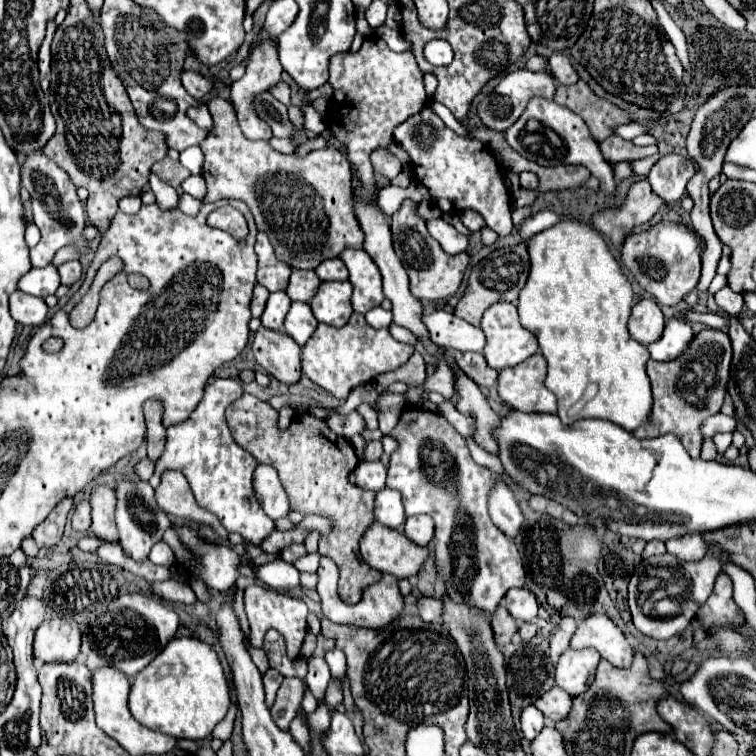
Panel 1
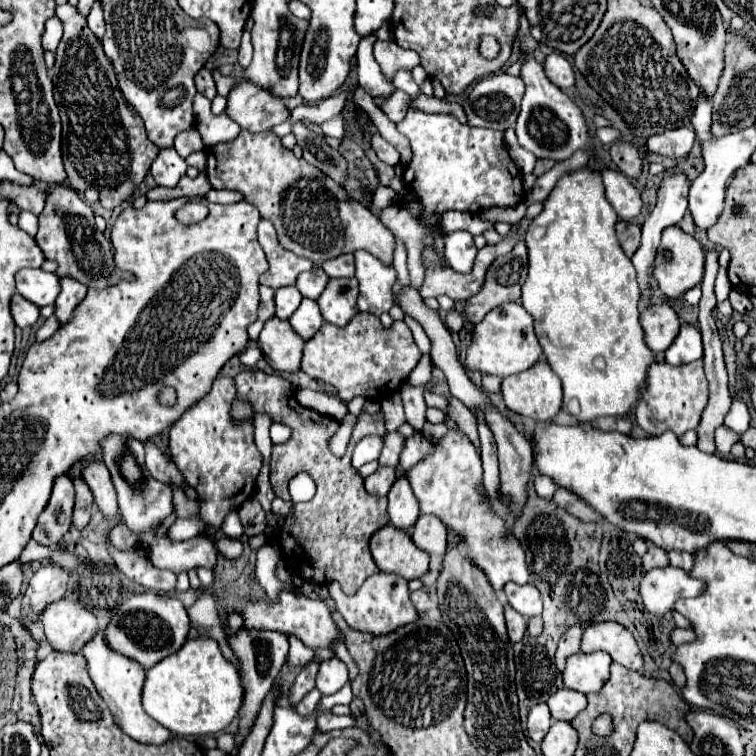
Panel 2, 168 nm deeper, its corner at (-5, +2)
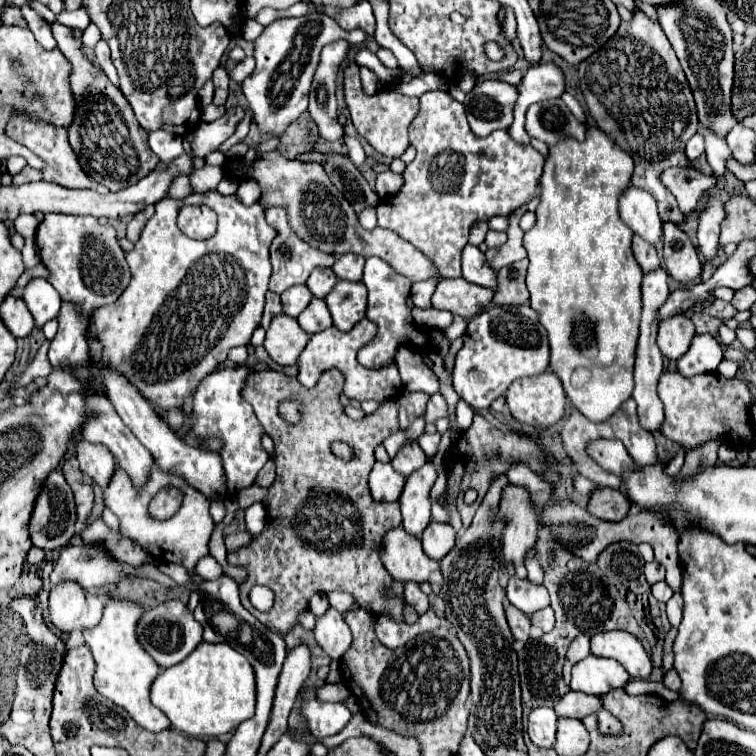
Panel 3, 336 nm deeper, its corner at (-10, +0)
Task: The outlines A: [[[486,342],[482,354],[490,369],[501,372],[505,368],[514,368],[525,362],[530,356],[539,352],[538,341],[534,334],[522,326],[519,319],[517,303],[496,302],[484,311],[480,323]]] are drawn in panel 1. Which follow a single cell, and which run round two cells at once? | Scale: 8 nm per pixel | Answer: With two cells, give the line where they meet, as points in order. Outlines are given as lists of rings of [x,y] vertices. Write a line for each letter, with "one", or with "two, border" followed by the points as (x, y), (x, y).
A: one

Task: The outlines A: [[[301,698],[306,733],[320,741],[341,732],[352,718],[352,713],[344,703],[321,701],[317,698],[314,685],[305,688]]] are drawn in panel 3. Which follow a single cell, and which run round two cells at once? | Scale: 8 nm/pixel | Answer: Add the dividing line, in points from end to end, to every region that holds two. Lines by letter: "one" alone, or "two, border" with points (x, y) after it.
A: one

